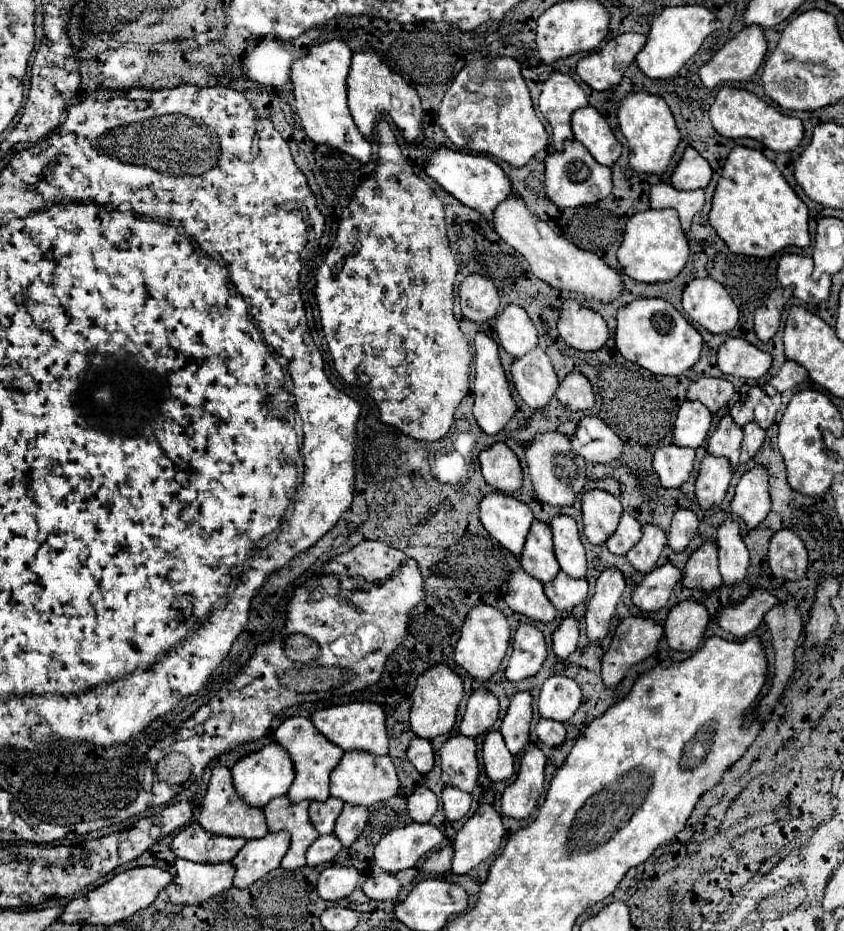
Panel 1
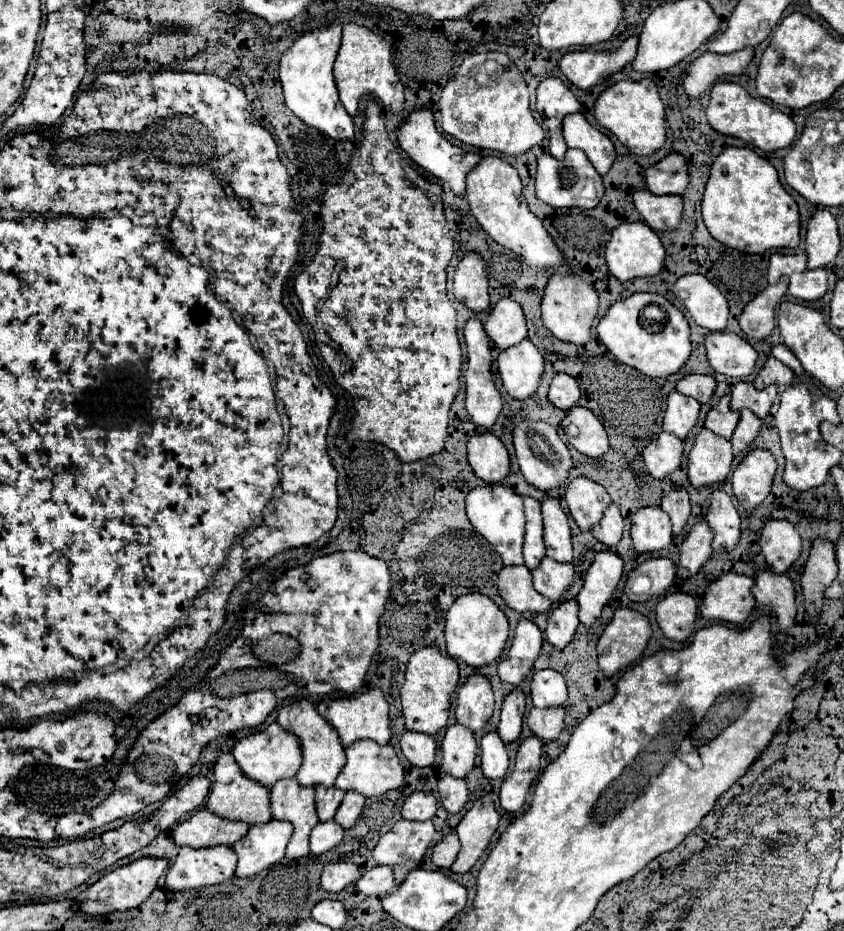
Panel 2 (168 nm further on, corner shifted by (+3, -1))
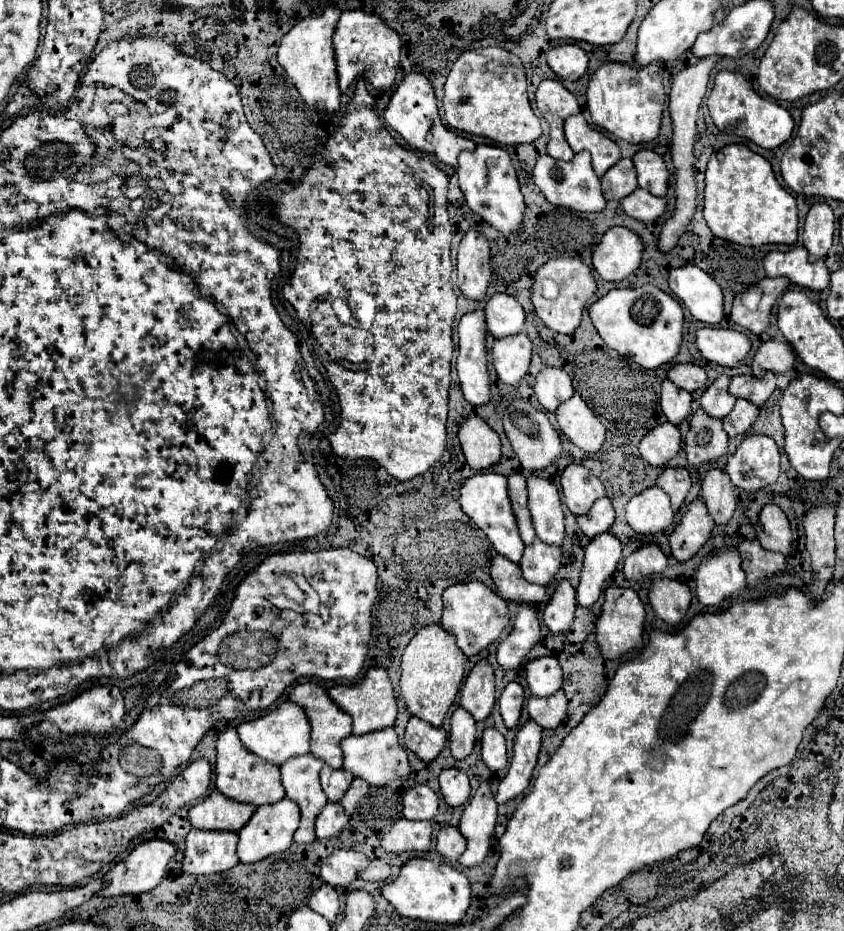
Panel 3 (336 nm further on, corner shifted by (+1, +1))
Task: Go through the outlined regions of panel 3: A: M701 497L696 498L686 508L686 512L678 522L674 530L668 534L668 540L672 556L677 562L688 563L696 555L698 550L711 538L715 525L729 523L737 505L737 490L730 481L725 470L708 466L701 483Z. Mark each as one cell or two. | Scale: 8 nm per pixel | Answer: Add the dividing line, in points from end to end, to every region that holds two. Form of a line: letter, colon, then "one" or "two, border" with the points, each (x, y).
A: two, border (702, 497), (707, 512), (715, 524)

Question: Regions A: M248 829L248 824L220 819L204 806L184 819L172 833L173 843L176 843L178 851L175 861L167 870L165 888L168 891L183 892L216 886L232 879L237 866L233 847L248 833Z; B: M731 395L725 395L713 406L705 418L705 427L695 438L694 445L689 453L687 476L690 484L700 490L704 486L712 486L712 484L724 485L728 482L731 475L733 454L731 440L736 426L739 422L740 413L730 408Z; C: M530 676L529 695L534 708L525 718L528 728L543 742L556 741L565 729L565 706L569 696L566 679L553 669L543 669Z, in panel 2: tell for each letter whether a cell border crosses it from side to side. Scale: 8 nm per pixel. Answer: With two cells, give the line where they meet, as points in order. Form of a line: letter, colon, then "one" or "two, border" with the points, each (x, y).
A: two, border (178, 848), (182, 846), (203, 848), (215, 845), (232, 848)
B: two, border (704, 427), (716, 435), (728, 441)
C: two, border (564, 707), (549, 707), (534, 708)

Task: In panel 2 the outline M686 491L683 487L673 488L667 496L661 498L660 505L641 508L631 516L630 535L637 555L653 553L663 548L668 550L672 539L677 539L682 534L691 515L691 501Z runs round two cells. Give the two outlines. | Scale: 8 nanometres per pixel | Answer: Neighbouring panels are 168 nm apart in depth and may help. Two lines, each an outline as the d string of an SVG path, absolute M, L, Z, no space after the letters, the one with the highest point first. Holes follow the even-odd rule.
M683 487L673 488L667 496L661 498L661 504L659 505L668 514L672 537L675 539L682 534L682 530L691 515L691 501L686 491Z
M659 505L641 508L631 516L630 535L637 555L667 549L673 541L668 514Z

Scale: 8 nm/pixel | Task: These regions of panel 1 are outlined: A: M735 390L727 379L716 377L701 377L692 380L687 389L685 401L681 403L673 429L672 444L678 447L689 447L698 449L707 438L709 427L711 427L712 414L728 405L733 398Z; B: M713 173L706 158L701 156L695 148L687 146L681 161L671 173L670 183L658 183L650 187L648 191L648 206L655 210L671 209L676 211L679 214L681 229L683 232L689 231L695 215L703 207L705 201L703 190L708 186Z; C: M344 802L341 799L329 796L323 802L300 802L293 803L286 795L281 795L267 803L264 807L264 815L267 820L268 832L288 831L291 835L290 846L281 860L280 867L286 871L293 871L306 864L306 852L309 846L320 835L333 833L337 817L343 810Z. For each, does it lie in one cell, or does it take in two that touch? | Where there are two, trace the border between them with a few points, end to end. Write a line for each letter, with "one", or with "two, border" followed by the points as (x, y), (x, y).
A: two, border (686, 398), (698, 400), (711, 414)
B: two, border (669, 184), (680, 189), (703, 189)
C: two, border (310, 802), (307, 810), (310, 818), (309, 821), (320, 834)

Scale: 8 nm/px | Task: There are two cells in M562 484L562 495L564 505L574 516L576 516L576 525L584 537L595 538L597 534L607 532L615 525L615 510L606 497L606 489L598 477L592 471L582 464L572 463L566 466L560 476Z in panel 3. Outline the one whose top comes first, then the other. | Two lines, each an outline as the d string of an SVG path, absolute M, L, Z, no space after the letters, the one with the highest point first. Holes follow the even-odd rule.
M582 464L566 466L560 476L564 505L574 516L587 514L600 498L606 497L606 489L598 477Z
M608 497L594 502L587 514L576 516L576 525L584 537L595 538L597 534L607 532L615 525L615 510Z

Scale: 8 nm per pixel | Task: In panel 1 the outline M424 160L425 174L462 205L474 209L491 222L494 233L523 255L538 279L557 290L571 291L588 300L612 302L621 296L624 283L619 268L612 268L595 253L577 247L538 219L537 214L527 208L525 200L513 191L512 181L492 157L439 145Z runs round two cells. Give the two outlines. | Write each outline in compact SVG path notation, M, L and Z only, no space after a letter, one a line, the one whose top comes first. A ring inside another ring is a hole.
M439 145L424 160L424 172L430 179L439 183L443 190L450 193L462 205L467 205L479 212L488 222L492 221L495 207L507 199L513 191L512 181L507 178L507 174L504 173L497 161L486 154L450 149L445 145Z
M515 191L495 207L490 222L494 233L514 251L523 255L532 273L551 287L571 291L576 296L598 302L617 300L624 291L619 268L612 268L595 253L577 247L556 233L549 224L538 219L537 214L527 208L525 200Z

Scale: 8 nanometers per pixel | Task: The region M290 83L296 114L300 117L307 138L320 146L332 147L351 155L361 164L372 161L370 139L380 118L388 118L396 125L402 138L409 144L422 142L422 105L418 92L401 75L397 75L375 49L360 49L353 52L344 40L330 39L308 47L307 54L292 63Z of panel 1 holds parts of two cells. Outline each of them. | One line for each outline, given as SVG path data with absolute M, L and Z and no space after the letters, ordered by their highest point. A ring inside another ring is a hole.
M330 39L308 47L307 54L292 63L290 83L296 114L300 117L307 138L320 146L332 147L351 155L361 164L372 161L370 139L365 138L356 127L347 100L347 75L353 50L344 40Z
M360 49L353 53L347 75L348 107L356 127L365 138L371 139L380 118L388 118L396 125L409 144L422 142L422 105L418 92L401 75L397 75L375 49Z

